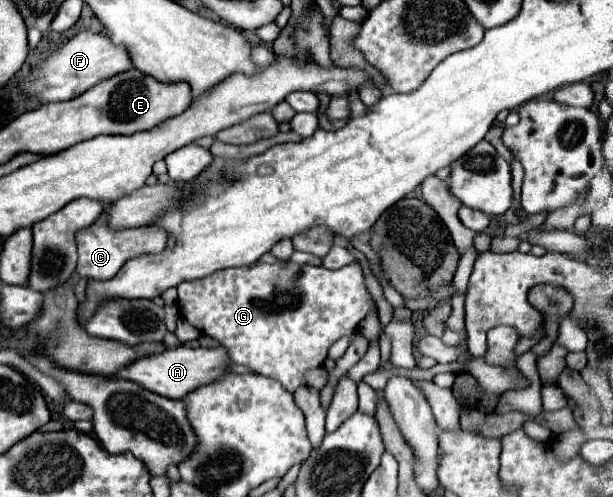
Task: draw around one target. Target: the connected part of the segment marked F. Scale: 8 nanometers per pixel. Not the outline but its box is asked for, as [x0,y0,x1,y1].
[22,30,134,104]

